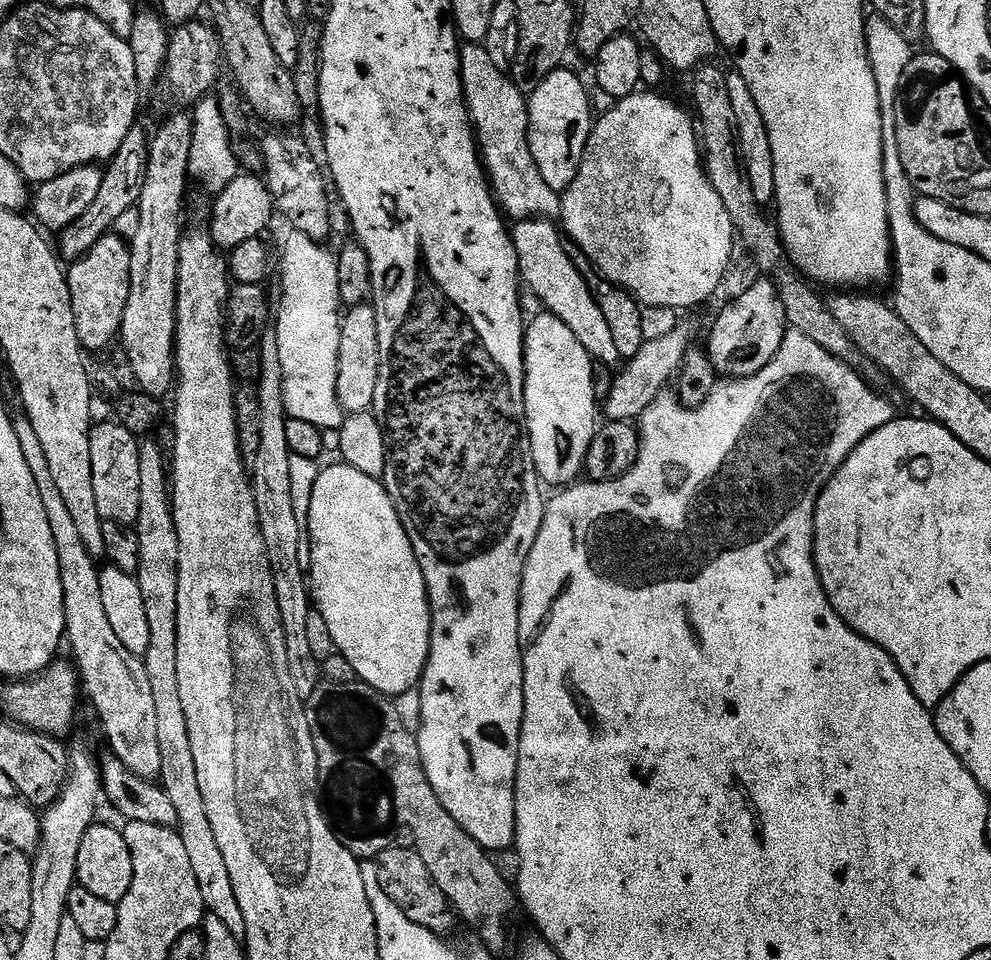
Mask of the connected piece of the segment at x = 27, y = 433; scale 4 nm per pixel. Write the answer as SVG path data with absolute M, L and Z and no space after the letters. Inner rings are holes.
M23 414L13 419L12 425L18 434L18 446L22 446L26 466L30 466L30 474L34 474L38 495L42 497L46 519L50 521L50 531L54 534L54 550L58 550L58 566L62 574L64 635L67 647L68 644L72 647L71 659L74 661L83 695L89 696L96 707L96 716L104 727L104 736L108 739L109 746L112 747L109 748L111 755L117 756L135 776L149 782L155 781L162 770L162 750L158 746L158 717L154 710L150 674L146 674L143 659L130 654L130 650L122 646L121 640L110 627L102 603L100 568L90 550L86 550L74 518L50 474L50 465L46 462L38 434L34 434L34 426L30 426L28 417Z

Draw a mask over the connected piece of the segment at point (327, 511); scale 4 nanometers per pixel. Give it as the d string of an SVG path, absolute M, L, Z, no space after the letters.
M335 462L327 468L321 467L318 474L318 482L314 482L314 494L310 498L310 514L306 529L307 539L310 541L310 595L315 611L326 618L326 626L330 630L330 638L334 638L336 651L350 662L356 671L356 679L359 683L368 684L374 690L378 690L389 698L395 698L404 691L415 689L424 675L424 667L428 661L428 651L432 641L432 607L428 605L428 587L422 574L420 559L414 554L414 546L404 529L404 523L400 520L398 510L390 498L390 494L384 489L383 483L377 477L370 474L362 474L362 470L354 470L354 466L343 462Z

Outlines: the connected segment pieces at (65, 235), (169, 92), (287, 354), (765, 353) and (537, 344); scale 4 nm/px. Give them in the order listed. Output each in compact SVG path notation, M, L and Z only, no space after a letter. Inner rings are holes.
M137 126L130 130L130 134L126 134L126 142L122 142L122 146L118 150L118 154L112 160L107 161L106 167L103 169L102 186L99 187L98 198L91 203L90 208L76 222L68 225L66 229L59 233L60 248L58 244L58 252L65 261L75 262L83 259L85 255L96 246L99 240L109 235L115 229L118 218L122 218L122 214L126 214L126 210L137 207L142 198L142 186L146 186L146 170L148 169L148 146L149 137L144 137L143 127Z
M193 22L179 25L171 33L164 74L158 81L158 89L172 104L195 106L212 92L216 79L222 72L222 49L220 36L211 23Z
M289 231L284 253L278 256L280 286L284 294L280 298L280 310L274 331L278 342L278 358L282 358L282 382L284 401L289 417L293 420L310 422L310 426L321 430L339 430L346 415L338 402L338 344L340 342L340 321L342 305L338 290L338 266L335 255L324 249L321 241L301 232Z
M760 278L764 280L756 280L733 304L728 304L716 316L716 321L712 324L712 333L708 336L708 344L706 343L706 351L710 362L717 377L727 378L729 380L741 380L747 376L758 374L758 370L762 370L774 358L774 354L778 354L778 350L784 341L784 333L786 331L786 321L784 311L782 310L782 302L776 294L776 288L773 281L768 278Z
M541 311L524 329L524 422L532 443L534 466L545 485L571 486L581 479L590 442L596 436L598 403L592 381L593 358L562 319Z

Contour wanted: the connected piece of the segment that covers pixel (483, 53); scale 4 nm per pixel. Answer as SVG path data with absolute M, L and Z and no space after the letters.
M464 44L460 49L460 77L464 87L464 101L472 119L472 127L476 133L476 142L486 169L488 183L500 205L503 215L519 222L524 220L555 221L560 215L561 193L550 190L542 174L538 174L538 166L534 162L534 154L530 154L528 145L528 96L518 90L509 73L498 70L490 54L483 44Z

